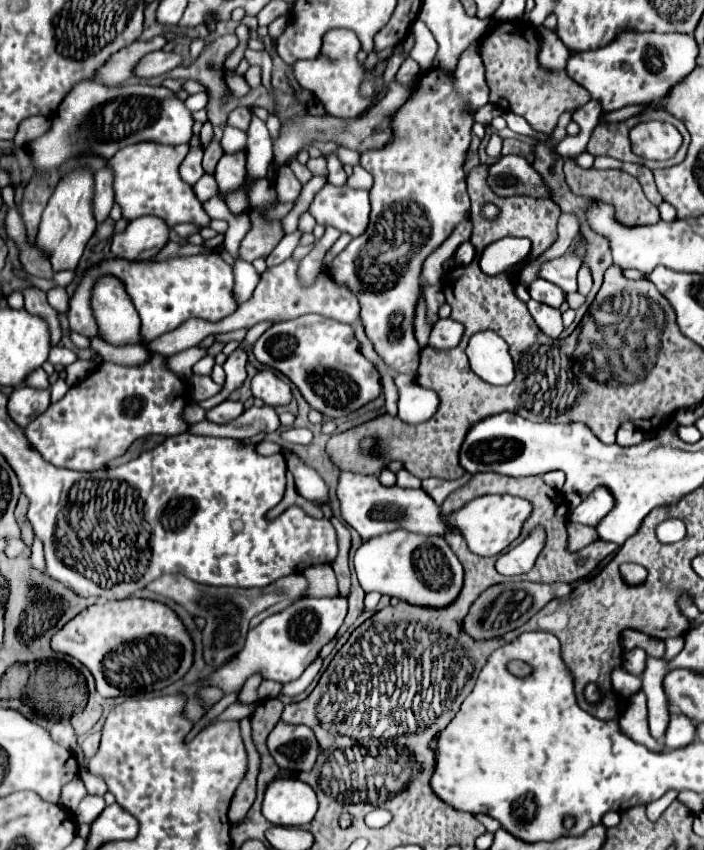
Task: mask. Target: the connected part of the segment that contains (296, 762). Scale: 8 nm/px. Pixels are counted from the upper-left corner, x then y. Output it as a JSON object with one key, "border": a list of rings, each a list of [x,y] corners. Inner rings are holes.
{"border":[[[280,721],[268,735],[268,749],[280,769],[290,773],[310,771],[320,755],[320,743],[308,725]]]}

